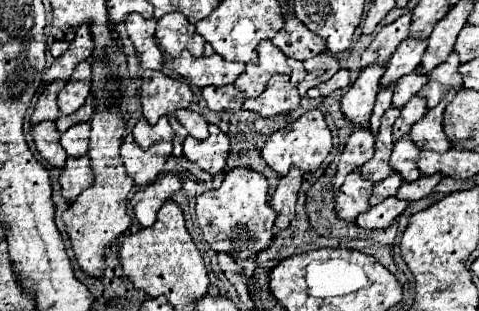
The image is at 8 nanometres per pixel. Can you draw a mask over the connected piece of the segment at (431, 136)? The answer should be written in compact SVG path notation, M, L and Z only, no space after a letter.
M451 89L445 95L445 99L441 99L441 103L433 111L427 111L425 117L413 125L409 139L419 149L431 149L431 151L437 151L437 153L445 153L451 147L447 137L445 137L445 131L443 131L443 111L445 111L447 103L451 103L455 93L457 91Z

